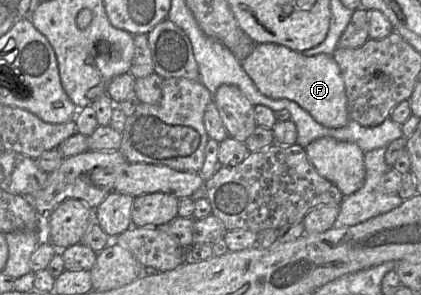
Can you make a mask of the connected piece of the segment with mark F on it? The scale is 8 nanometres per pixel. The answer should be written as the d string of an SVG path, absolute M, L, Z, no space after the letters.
M263 43L256 44L241 64L256 88L266 97L294 101L328 128L342 128L350 121L344 80L332 55L307 57L283 45Z

